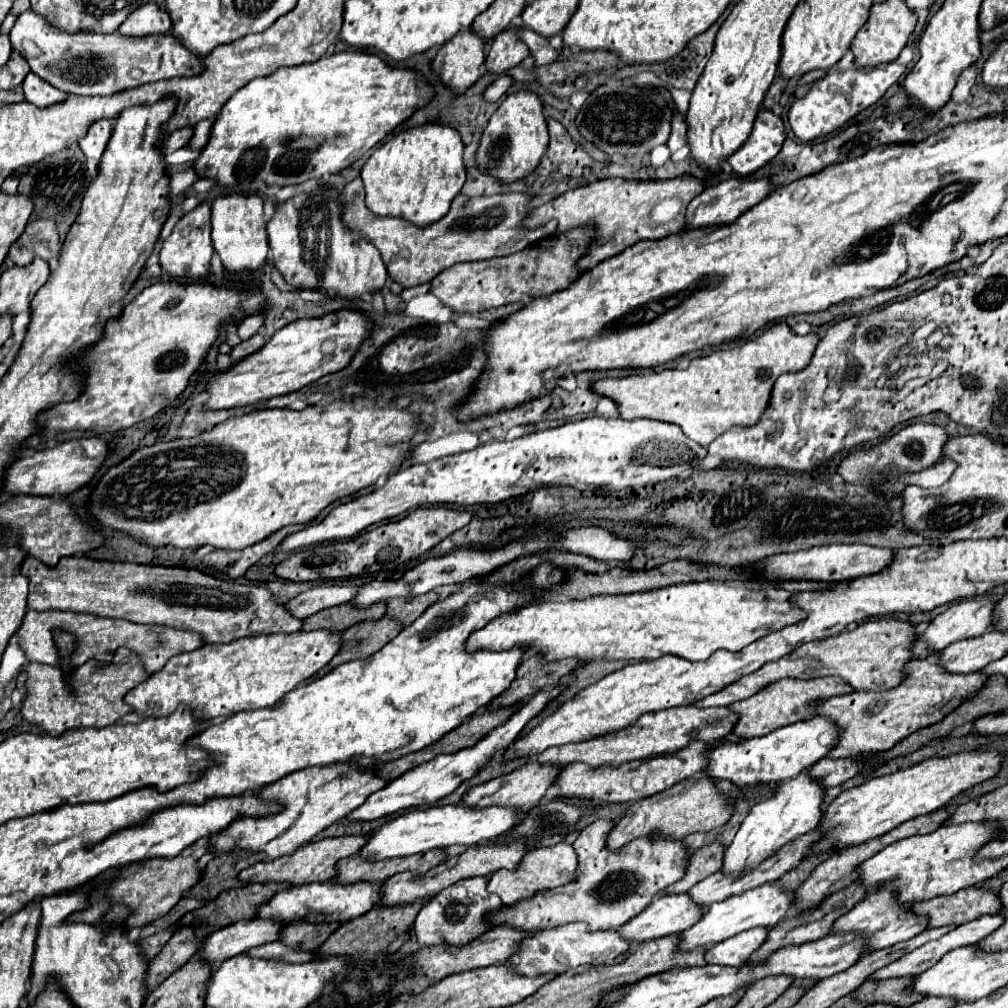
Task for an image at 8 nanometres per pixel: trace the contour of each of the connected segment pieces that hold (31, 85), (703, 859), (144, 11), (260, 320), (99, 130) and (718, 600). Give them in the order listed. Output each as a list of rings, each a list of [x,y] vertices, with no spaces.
[[[28,73],[24,83],[24,95],[26,95],[26,101],[36,105],[36,107],[50,107],[54,103],[60,103],[60,101],[66,101],[68,95],[64,95],[64,91],[52,87],[50,83],[38,79],[34,73]]]
[[[716,841],[712,845],[706,845],[706,847],[700,847],[698,851],[694,851],[690,857],[686,875],[680,881],[676,881],[674,885],[670,885],[664,893],[686,893],[686,891],[690,891],[690,887],[694,887],[694,883],[700,883],[708,875],[716,873],[718,867],[722,867],[724,849],[726,847]]]
[[[154,1],[138,7],[118,31],[126,37],[144,37],[144,35],[160,35],[160,33],[170,33],[170,17],[164,9],[160,9]]]
[[[264,313],[252,315],[252,317],[244,319],[242,323],[238,323],[238,337],[240,339],[250,339],[250,335],[256,335],[262,325],[264,325]]]
[[[100,119],[100,121],[94,121],[86,135],[78,141],[80,149],[84,151],[86,157],[96,157],[100,159],[106,145],[108,145],[108,139],[110,139],[110,133],[112,133],[112,123],[108,119]]]
[[[702,581],[702,583],[680,583],[664,589],[654,589],[646,593],[630,595],[598,595],[584,601],[538,601],[528,607],[522,607],[514,613],[502,615],[490,621],[484,629],[478,629],[466,641],[468,651],[476,649],[512,649],[526,647],[542,651],[548,661],[578,657],[584,661],[594,659],[658,659],[662,655],[678,655],[690,661],[706,661],[714,651],[740,651],[756,639],[766,637],[770,631],[780,631],[786,625],[794,625],[806,619],[806,613],[790,603],[788,591],[758,591],[746,587],[740,581]]]

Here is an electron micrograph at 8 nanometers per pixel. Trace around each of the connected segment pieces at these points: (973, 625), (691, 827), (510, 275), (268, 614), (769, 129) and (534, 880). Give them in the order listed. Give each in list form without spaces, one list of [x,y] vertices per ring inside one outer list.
[[[984,595],[958,601],[956,605],[946,609],[942,615],[938,615],[922,635],[918,635],[918,643],[914,643],[914,653],[920,659],[924,659],[930,651],[936,653],[954,641],[962,641],[962,639],[970,639],[970,637],[978,637],[978,635],[986,633],[994,625],[994,619],[992,619],[994,609],[996,609],[996,601],[992,601],[990,597],[984,597]]]
[[[706,771],[684,779],[680,783],[676,783],[674,787],[660,791],[658,795],[646,797],[636,801],[634,805],[628,807],[626,815],[616,823],[616,827],[610,833],[608,839],[608,847],[620,849],[622,845],[630,843],[632,839],[640,837],[640,835],[650,835],[652,831],[660,831],[664,837],[672,837],[672,839],[684,839],[690,833],[696,831],[712,831],[716,827],[722,827],[734,813],[734,803],[726,803],[726,799],[722,799],[722,795],[718,795],[718,791],[714,791],[714,779],[710,779],[710,775],[706,775]]]
[[[576,227],[570,231],[570,235],[536,241],[514,255],[474,263],[458,263],[434,277],[432,293],[456,313],[478,313],[522,301],[524,297],[546,297],[568,289],[584,273],[578,271],[578,255],[582,255],[582,247],[586,247],[586,243],[590,243],[590,231],[586,231],[586,227]]]
[[[28,557],[22,565],[22,575],[30,579],[28,609],[92,613],[98,617],[116,617],[132,623],[156,623],[168,627],[190,625],[188,629],[202,633],[206,643],[230,643],[246,635],[262,633],[294,633],[300,631],[306,621],[296,619],[290,611],[286,611],[284,603],[266,587],[238,585],[216,579],[198,569],[110,563],[88,557],[64,557],[56,567],[46,567],[42,561]]]
[[[762,109],[758,111],[758,119],[754,121],[754,129],[746,143],[726,161],[730,163],[736,175],[746,177],[766,165],[782,149],[784,139],[786,135],[782,119],[770,109]]]
[[[558,843],[552,847],[538,847],[534,851],[530,851],[524,859],[520,869],[516,871],[498,871],[490,877],[488,881],[488,889],[496,895],[500,895],[502,903],[508,907],[514,907],[514,903],[522,901],[522,899],[530,899],[534,897],[538,891],[546,891],[546,889],[554,889],[554,887],[562,887],[566,883],[570,883],[570,879],[576,879],[576,851],[572,845],[568,843]]]

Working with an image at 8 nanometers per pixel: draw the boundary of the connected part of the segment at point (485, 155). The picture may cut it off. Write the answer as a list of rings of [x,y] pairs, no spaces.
[[[516,91],[510,93],[496,113],[490,117],[484,135],[478,145],[478,165],[482,171],[490,173],[502,183],[512,183],[528,173],[532,173],[542,159],[542,155],[548,149],[548,129],[546,129],[546,117],[542,113],[542,101],[532,91]]]

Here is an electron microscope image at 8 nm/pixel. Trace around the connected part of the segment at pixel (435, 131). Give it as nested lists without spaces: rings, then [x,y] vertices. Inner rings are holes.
[[[420,125],[410,127],[382,143],[362,167],[362,181],[366,189],[366,207],[382,217],[404,217],[418,227],[426,227],[448,213],[452,199],[460,193],[466,181],[466,169],[462,159],[460,133],[448,125]]]

